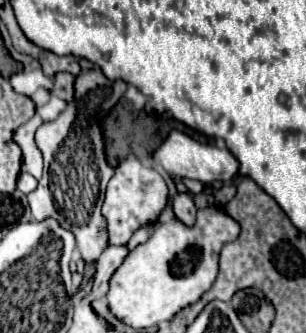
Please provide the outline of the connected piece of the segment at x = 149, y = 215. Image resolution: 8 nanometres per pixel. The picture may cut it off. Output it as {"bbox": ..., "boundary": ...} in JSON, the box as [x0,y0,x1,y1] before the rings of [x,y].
{"bbox":[102,157,168,245],"boundary":[[[128,157],[120,161],[114,177],[108,183],[106,201],[102,205],[102,215],[108,221],[110,245],[128,243],[128,239],[138,227],[156,221],[158,213],[164,209],[166,203],[168,203],[168,187],[154,169],[142,165],[136,157]]]}

